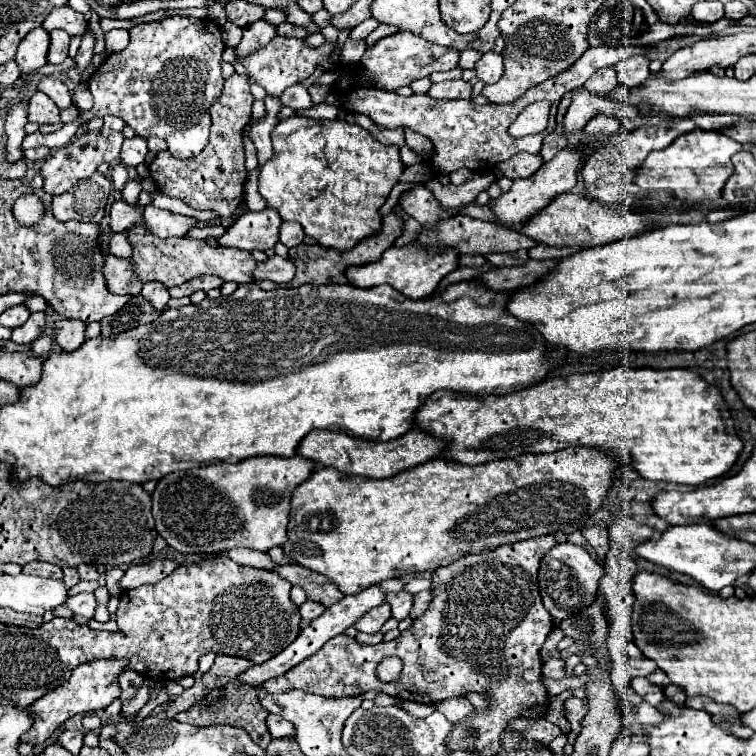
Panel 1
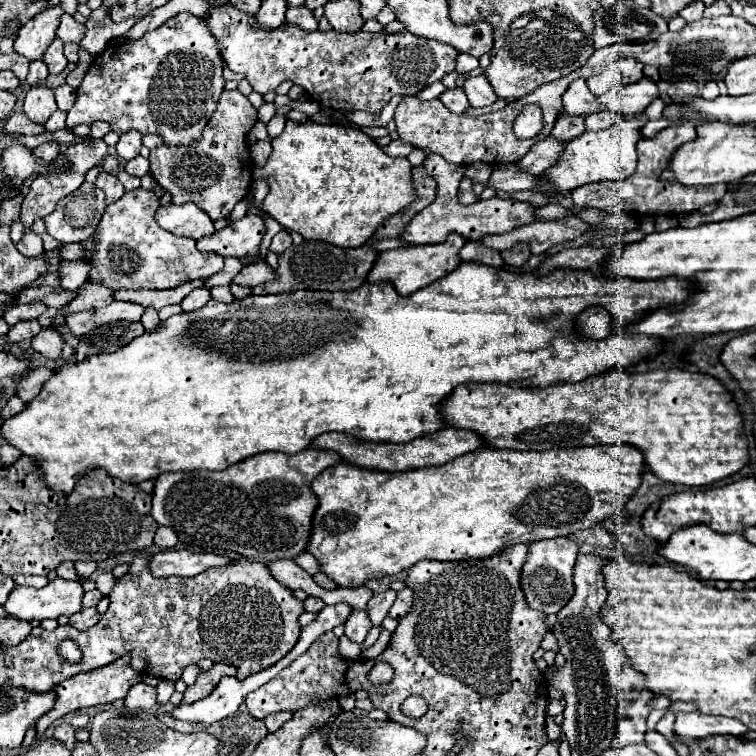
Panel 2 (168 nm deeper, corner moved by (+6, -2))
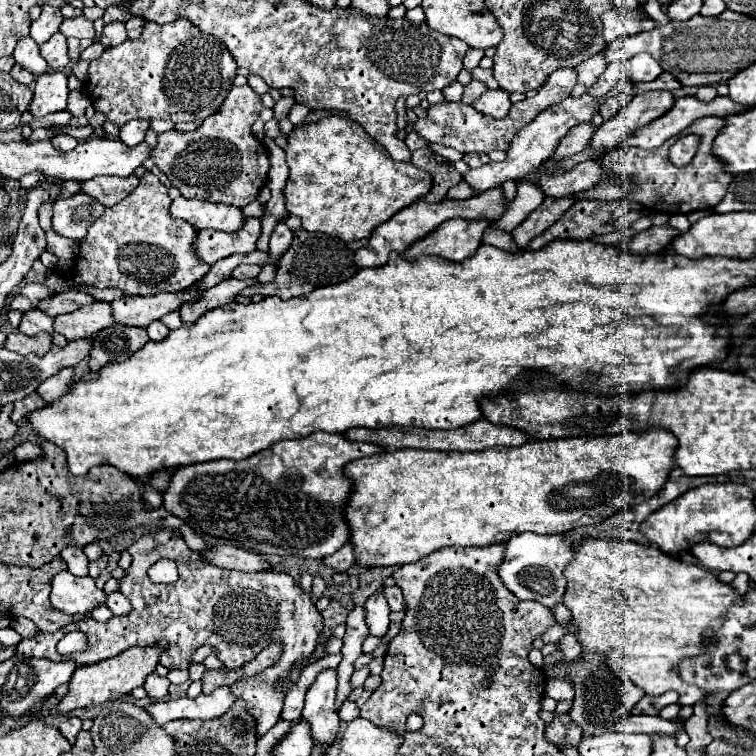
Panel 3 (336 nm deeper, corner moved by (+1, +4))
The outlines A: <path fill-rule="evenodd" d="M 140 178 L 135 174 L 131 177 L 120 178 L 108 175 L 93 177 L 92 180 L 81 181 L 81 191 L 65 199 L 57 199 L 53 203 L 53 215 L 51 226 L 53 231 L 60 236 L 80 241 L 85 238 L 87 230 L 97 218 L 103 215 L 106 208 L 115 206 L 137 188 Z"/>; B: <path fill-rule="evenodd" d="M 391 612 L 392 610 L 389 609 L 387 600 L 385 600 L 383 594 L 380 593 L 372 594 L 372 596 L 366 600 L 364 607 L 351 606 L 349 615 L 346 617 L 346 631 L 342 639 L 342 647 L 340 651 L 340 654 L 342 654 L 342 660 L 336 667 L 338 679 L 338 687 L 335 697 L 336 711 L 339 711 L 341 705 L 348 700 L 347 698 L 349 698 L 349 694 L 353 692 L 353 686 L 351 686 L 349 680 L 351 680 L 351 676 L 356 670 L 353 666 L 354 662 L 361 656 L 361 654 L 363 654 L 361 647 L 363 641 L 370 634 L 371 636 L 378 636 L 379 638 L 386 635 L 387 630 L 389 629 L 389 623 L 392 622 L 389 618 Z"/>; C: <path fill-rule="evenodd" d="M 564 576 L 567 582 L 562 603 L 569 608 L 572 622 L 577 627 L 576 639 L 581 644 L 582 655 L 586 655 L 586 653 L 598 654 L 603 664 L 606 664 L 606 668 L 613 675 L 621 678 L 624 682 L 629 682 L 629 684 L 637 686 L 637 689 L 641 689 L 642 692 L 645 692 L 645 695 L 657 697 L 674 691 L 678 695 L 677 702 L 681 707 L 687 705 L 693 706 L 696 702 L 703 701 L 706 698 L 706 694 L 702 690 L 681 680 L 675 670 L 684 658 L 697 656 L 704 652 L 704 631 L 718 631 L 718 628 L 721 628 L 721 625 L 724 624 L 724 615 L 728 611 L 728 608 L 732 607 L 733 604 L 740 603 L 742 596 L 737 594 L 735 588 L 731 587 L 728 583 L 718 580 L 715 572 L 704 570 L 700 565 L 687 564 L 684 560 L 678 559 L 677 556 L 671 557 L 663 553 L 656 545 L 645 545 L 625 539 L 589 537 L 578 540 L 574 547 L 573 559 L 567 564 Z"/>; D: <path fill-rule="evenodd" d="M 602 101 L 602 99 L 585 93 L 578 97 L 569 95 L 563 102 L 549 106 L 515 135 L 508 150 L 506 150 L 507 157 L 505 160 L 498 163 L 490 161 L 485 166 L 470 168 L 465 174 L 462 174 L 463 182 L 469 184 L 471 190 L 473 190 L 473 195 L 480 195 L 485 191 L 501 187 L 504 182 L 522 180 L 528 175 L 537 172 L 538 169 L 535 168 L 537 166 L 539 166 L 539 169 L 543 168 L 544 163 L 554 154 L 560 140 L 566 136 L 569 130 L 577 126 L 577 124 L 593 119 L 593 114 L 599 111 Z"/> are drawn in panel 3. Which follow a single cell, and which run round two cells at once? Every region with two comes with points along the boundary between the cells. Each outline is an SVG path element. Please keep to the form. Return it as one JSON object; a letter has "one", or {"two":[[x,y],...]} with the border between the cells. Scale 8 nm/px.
{"A":{"two":[[80,192],[87,193],[105,208]]},"B":{"two":[[364,607],[364,620],[369,634]]},"C":"one","D":"one"}

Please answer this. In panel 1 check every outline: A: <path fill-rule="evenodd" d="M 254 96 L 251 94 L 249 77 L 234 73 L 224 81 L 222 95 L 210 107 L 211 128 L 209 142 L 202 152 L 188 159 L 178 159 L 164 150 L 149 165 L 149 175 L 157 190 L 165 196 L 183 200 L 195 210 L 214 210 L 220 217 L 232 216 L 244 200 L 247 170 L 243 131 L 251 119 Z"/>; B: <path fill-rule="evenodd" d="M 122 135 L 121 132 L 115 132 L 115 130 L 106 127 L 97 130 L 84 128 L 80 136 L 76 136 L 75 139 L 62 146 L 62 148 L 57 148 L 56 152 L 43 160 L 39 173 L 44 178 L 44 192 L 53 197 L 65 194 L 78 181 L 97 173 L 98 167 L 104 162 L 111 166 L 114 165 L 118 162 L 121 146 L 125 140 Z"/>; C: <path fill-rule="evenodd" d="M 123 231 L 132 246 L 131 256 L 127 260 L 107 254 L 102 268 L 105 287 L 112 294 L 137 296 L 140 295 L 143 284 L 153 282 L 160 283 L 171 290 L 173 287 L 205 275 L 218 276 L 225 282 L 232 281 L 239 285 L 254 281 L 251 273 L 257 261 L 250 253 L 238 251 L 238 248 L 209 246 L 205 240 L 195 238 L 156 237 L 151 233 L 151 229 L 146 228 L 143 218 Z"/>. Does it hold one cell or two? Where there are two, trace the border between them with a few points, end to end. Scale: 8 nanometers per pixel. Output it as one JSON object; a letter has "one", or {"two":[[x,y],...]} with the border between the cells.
{"A":"one","B":"one","C":{"two":[[128,260],[130,271],[143,283]]}}

